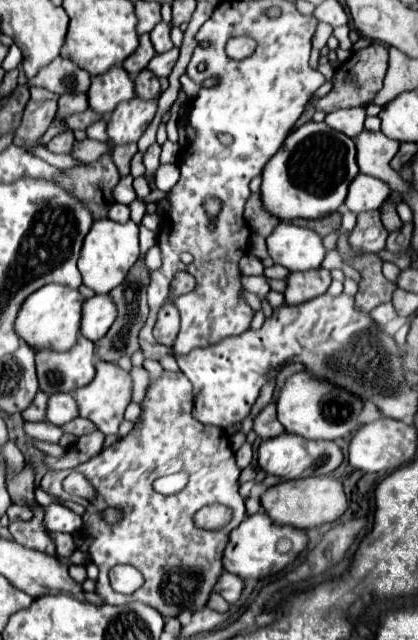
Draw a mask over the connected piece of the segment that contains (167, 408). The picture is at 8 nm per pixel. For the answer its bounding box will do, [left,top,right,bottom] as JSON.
[41,370,247,618]

